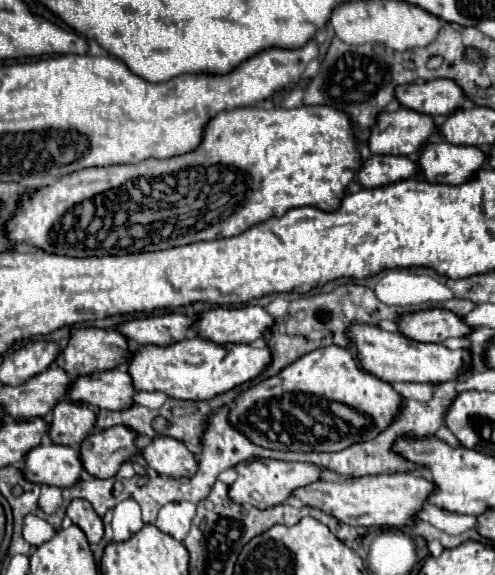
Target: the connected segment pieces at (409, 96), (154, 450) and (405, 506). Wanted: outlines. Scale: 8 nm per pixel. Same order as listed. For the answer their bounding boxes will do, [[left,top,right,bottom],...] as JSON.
[[395,80,465,116],[141,436,197,478],[293,472,433,526]]

